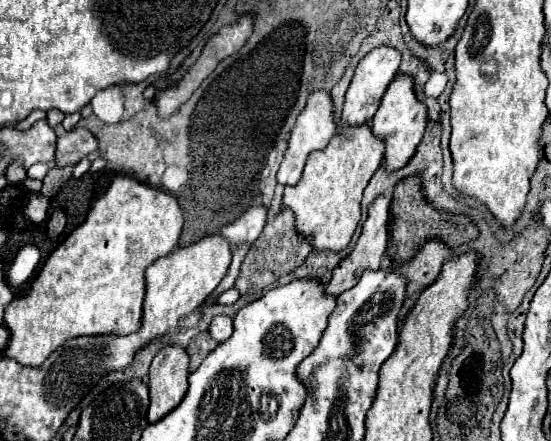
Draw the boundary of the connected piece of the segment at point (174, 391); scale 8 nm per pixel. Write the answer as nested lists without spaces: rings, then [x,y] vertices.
[[[180,347],[162,349],[152,365],[148,375],[148,423],[156,423],[178,407],[184,399],[188,387],[188,355]]]

